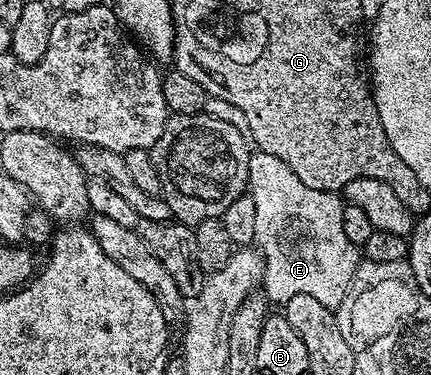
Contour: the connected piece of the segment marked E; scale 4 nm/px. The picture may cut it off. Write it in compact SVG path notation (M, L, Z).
M258 149L251 151L247 185L253 197L253 206L257 209L255 243L259 254L263 256L263 291L268 300L274 304L277 302L279 305L286 305L291 297L309 293L321 305L338 310L359 273L359 259L361 263L360 248L355 247L349 237L345 237L341 222L344 200L334 191L309 189L309 185L305 185L305 181L301 181L301 177L297 177L297 173L289 169L289 165L285 165L285 161L273 157L273 153Z

